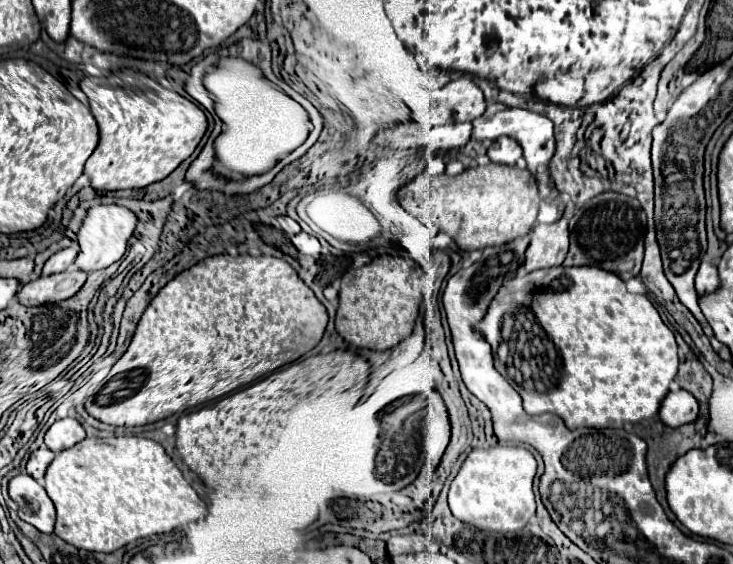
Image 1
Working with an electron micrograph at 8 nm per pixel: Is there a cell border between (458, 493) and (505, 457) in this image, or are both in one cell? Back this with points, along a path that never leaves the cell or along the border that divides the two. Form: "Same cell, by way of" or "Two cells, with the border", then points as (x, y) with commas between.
Same cell, by way of (485, 483)

